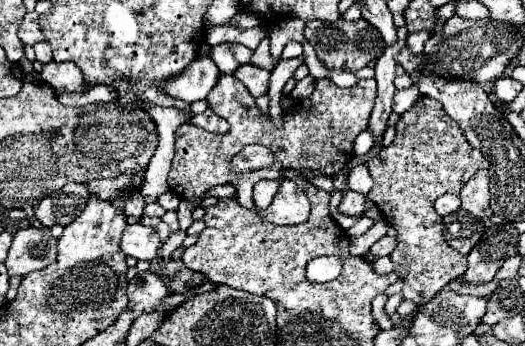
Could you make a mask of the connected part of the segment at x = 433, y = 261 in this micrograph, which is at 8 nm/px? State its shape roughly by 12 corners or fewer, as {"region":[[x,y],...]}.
{"region":[[420,96],[368,162],[368,198],[398,232],[404,300],[466,270],[432,206],[486,158]]}

